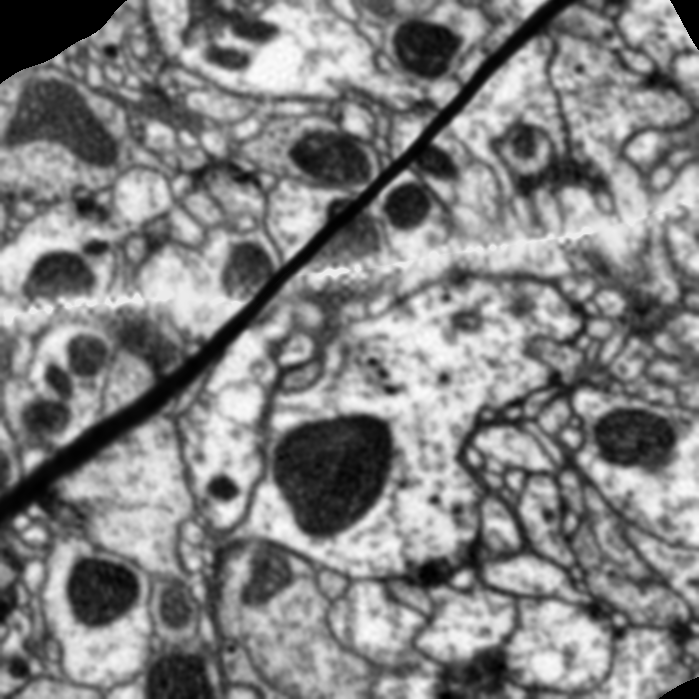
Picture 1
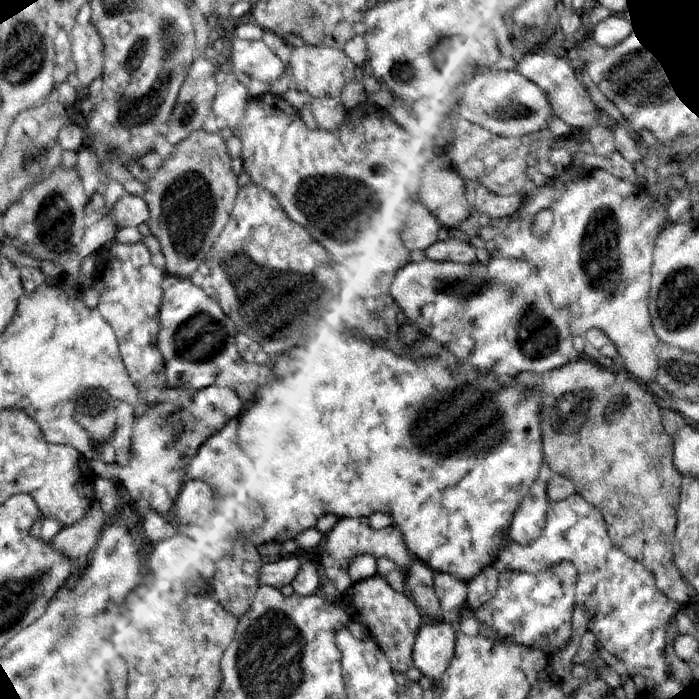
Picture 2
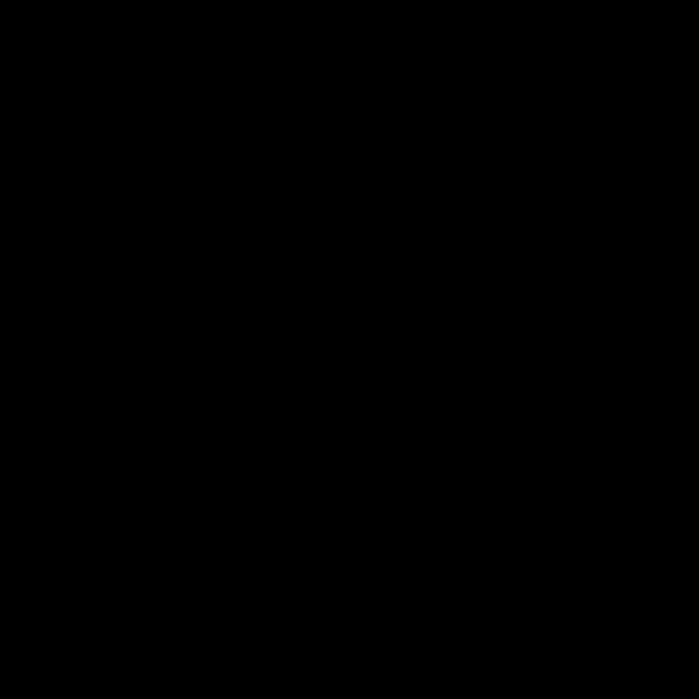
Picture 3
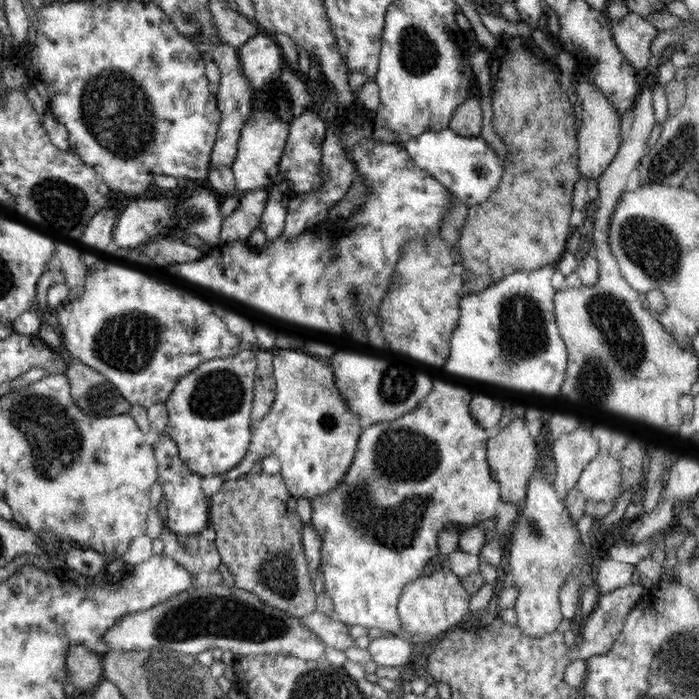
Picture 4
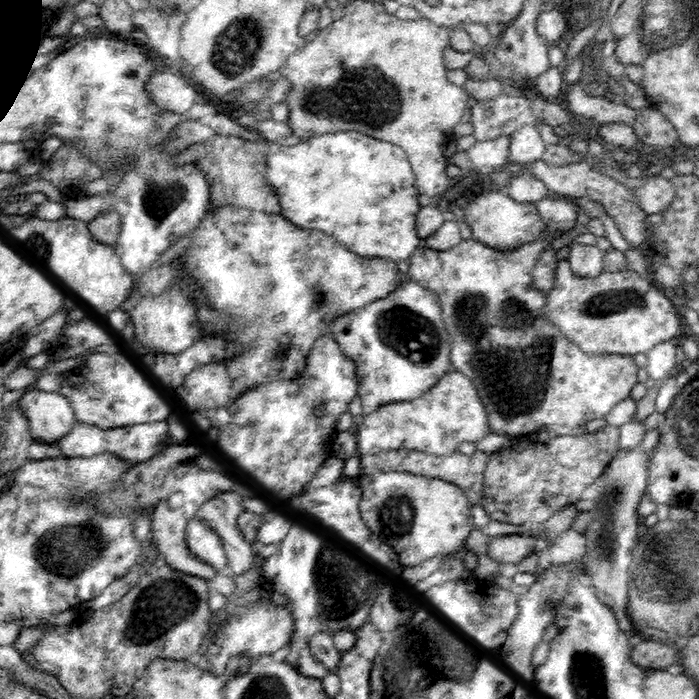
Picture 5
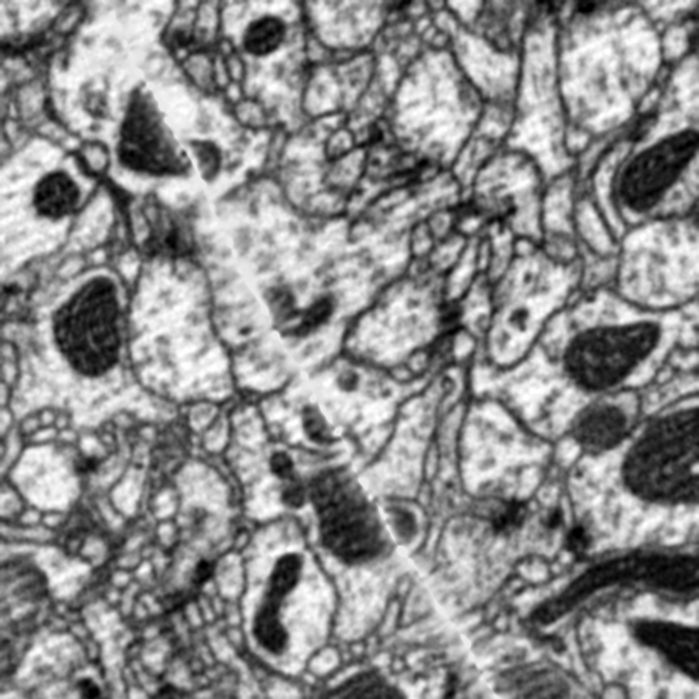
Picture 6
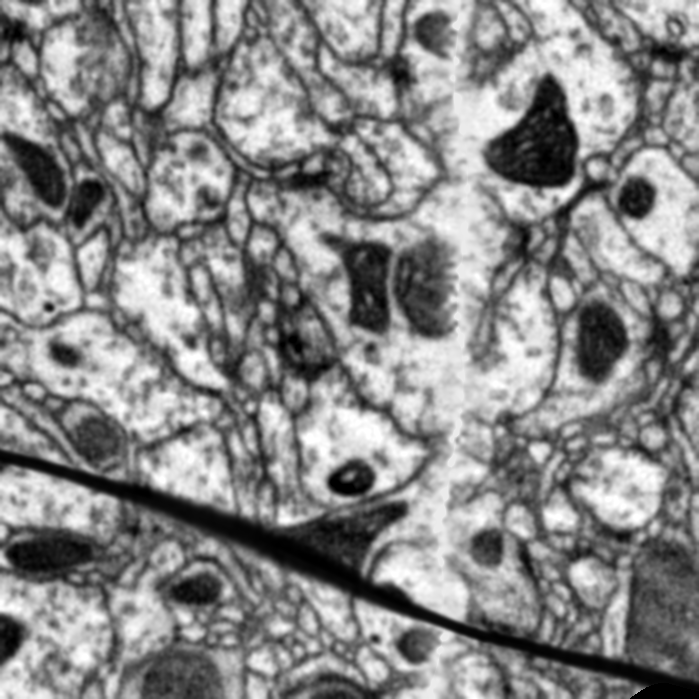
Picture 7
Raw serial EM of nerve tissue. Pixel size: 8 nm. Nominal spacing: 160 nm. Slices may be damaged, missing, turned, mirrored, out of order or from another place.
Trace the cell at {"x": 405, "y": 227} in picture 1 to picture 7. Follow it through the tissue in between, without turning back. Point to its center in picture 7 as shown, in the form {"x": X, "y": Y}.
{"x": 191, "y": 483}

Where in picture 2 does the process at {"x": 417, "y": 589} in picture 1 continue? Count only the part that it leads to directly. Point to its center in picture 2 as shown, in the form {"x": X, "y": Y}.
{"x": 530, "y": 517}

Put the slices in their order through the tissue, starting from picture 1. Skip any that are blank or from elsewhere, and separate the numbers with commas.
1, 2, 4, 5, 6, 7

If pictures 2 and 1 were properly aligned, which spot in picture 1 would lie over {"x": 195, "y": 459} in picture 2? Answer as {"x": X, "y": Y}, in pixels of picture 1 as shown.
{"x": 533, "y": 263}

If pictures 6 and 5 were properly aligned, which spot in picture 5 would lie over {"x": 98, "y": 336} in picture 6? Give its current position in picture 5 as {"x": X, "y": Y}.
{"x": 363, "y": 109}

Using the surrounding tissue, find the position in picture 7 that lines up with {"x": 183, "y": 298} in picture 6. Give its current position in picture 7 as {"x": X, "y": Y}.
{"x": 507, "y": 308}

